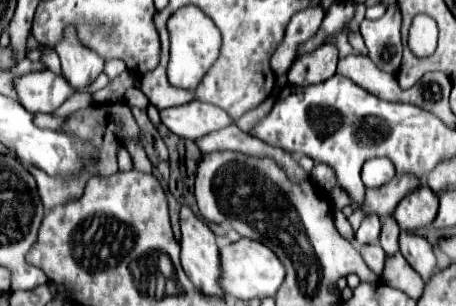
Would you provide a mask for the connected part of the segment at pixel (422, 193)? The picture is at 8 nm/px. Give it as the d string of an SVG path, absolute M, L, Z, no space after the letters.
M426 185L408 193L394 211L394 219L402 231L416 231L434 221L438 211L438 197Z

